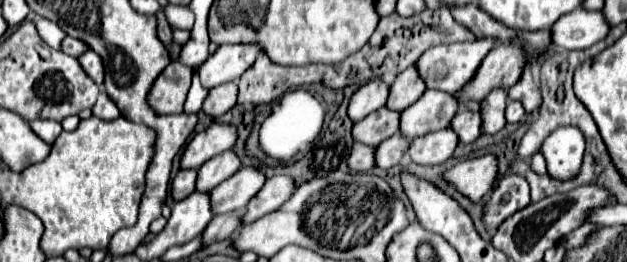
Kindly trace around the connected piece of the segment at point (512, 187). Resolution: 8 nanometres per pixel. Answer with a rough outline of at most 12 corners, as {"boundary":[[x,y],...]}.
{"boundary":[[505,176],[483,208],[487,226],[499,226],[529,204],[529,184]]}

